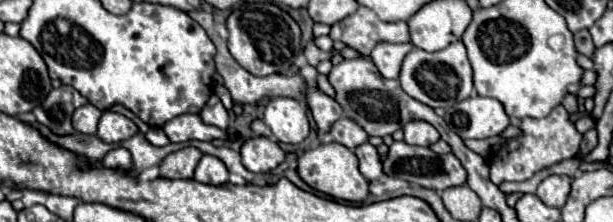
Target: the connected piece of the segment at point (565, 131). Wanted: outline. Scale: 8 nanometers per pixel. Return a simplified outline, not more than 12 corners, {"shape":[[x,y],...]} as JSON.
{"shape":[[564,106],[522,118],[488,158],[490,180],[524,182],[576,158],[582,134]]}

